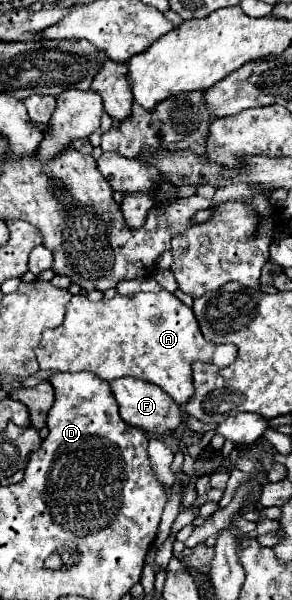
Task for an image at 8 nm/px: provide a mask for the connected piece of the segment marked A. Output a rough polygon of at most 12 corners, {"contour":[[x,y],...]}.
{"contour":[[173,293],[73,295],[35,355],[49,371],[127,375],[181,405],[191,363],[227,367]]}

